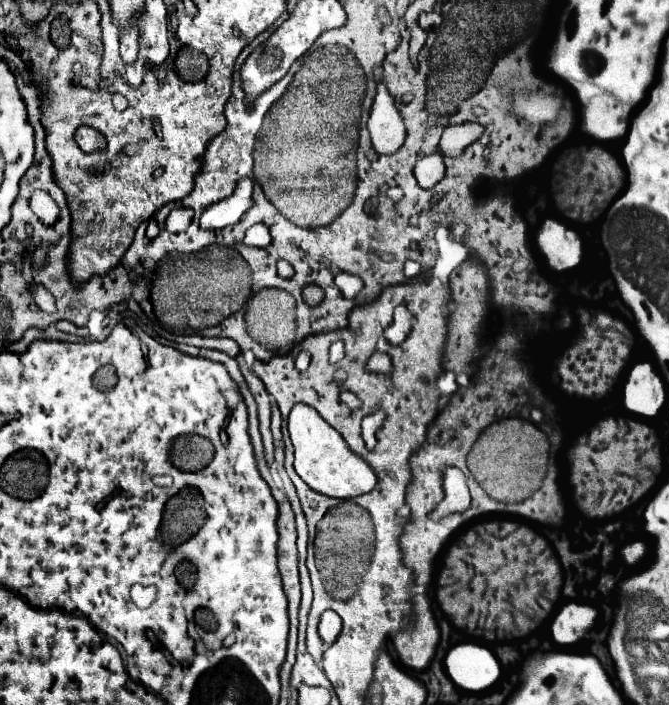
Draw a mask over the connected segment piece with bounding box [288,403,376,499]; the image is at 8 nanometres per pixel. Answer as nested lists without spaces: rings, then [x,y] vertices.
[[[296,403],[288,417],[288,431],[296,453],[294,469],[310,489],[336,499],[352,499],[374,489],[376,475],[370,465],[348,449],[342,435],[334,427],[330,427],[316,409],[306,403]]]

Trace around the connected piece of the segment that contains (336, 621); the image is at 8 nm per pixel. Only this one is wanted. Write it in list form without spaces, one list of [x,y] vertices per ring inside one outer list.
[[[324,611],[322,619],[320,619],[320,625],[318,625],[318,633],[322,635],[322,639],[324,639],[326,645],[330,645],[330,643],[336,641],[340,629],[342,629],[340,617],[334,611]]]

